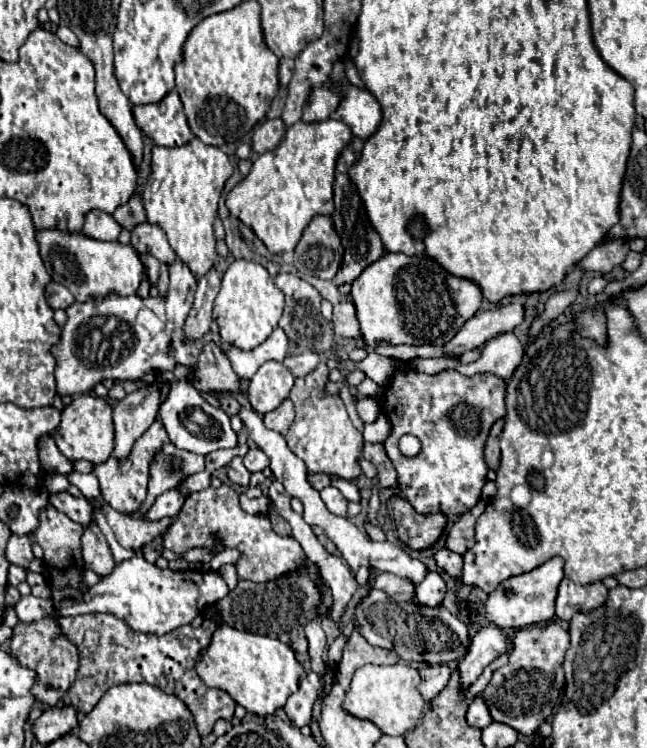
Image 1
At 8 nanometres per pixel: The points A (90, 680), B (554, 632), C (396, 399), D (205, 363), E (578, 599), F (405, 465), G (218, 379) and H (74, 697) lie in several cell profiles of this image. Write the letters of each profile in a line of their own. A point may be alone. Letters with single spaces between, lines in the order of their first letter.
A H
B
C F
D G
E

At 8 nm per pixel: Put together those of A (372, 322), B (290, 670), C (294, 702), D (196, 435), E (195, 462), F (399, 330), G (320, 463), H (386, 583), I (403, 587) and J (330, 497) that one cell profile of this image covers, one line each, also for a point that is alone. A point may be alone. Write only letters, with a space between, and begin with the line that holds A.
A F
B
C
D
E
G
H I
J

